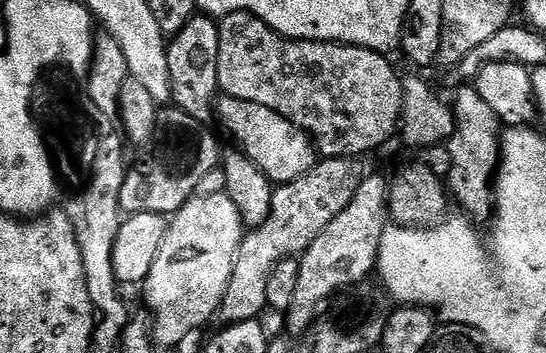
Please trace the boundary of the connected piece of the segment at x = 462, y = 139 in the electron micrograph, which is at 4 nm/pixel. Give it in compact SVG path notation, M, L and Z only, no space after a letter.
M461 87L455 90L454 97L456 102L453 100L450 108L456 117L456 126L454 135L446 142L449 161L446 189L451 200L465 209L461 209L464 213L477 226L484 227L494 217L494 182L500 162L502 126L498 115L494 115L475 87Z

